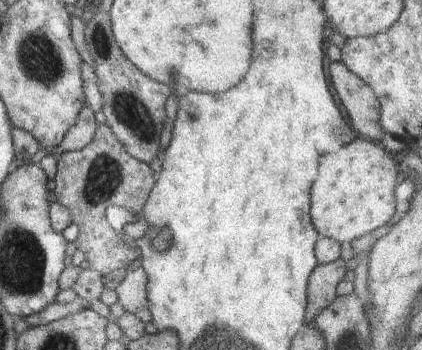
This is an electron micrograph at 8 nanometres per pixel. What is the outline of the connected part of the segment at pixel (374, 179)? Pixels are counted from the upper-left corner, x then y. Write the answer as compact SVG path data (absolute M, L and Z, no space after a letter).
M356 136L336 154L320 158L318 180L312 184L310 220L320 237L343 242L352 242L387 224L394 216L395 188L398 166L389 152L379 143Z

